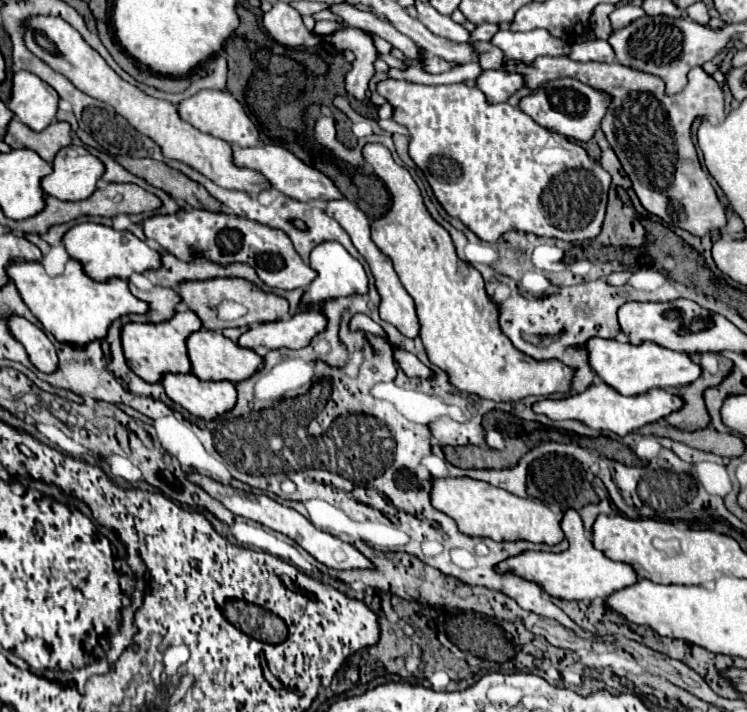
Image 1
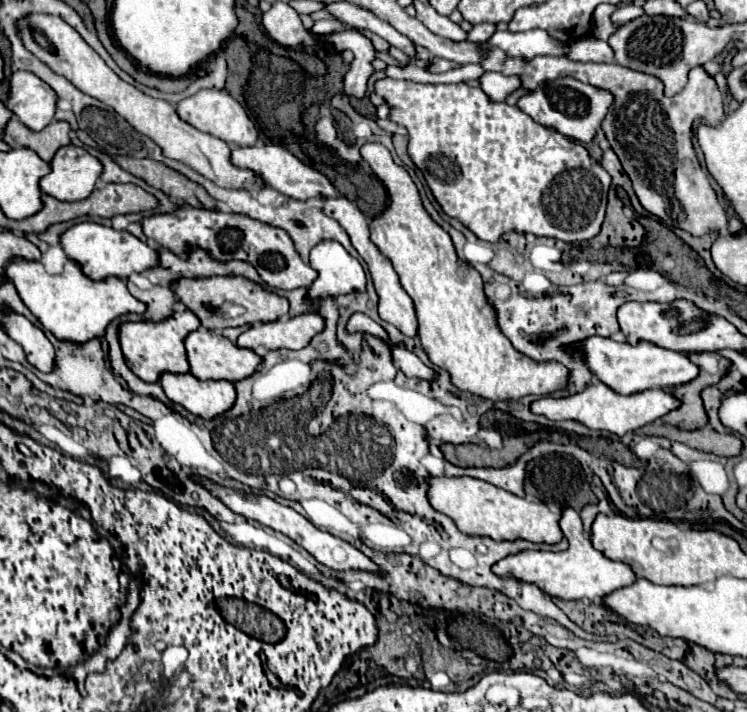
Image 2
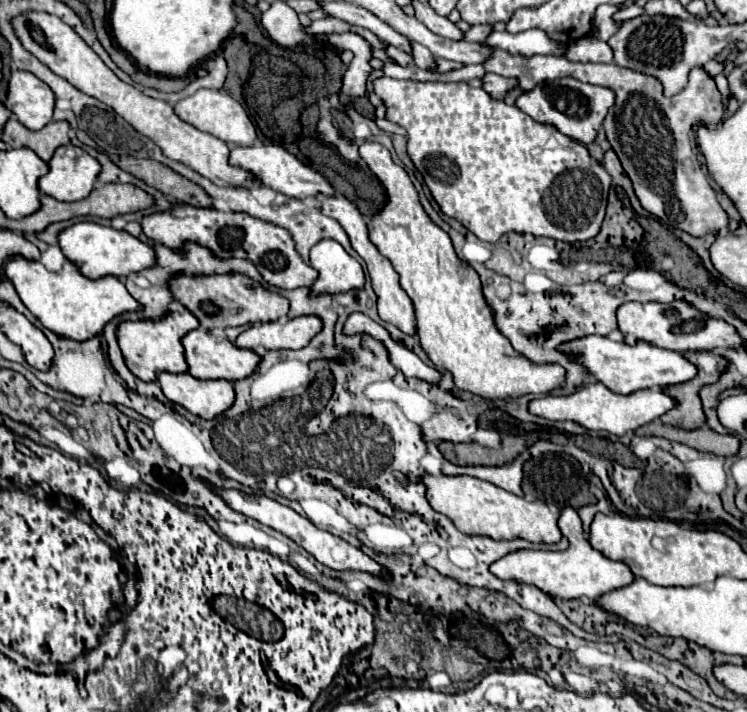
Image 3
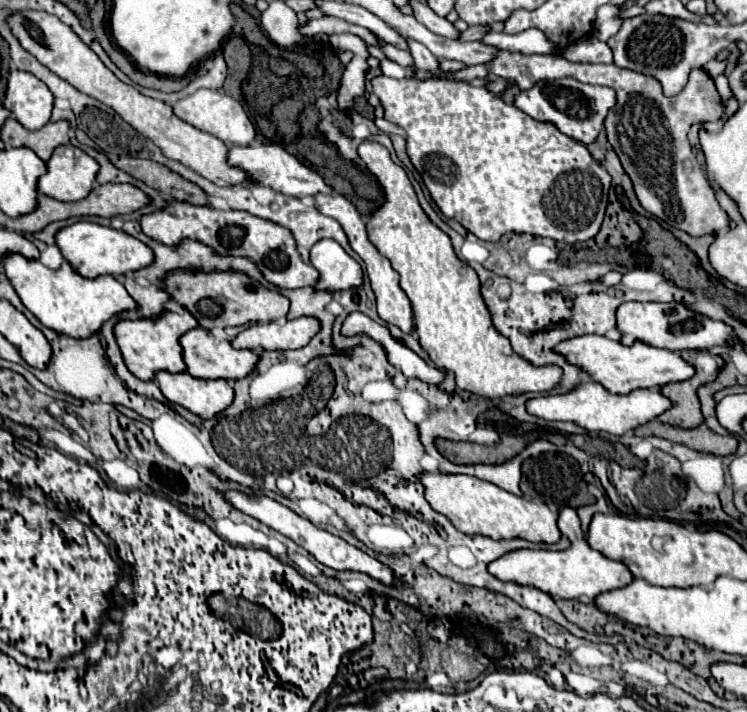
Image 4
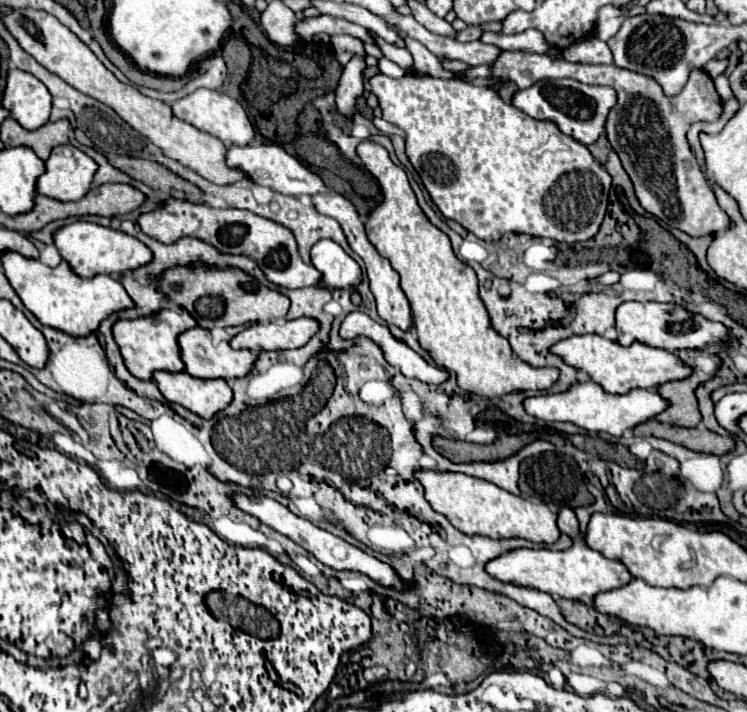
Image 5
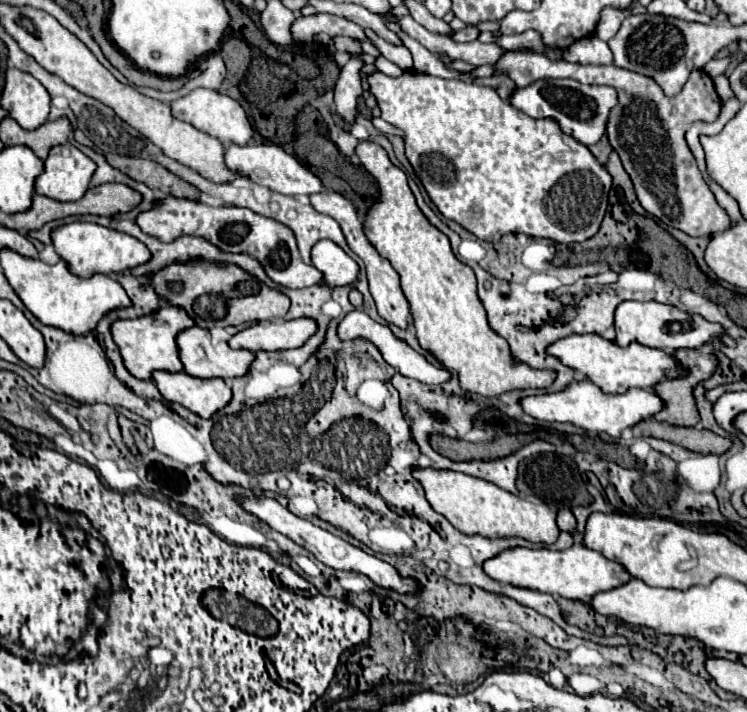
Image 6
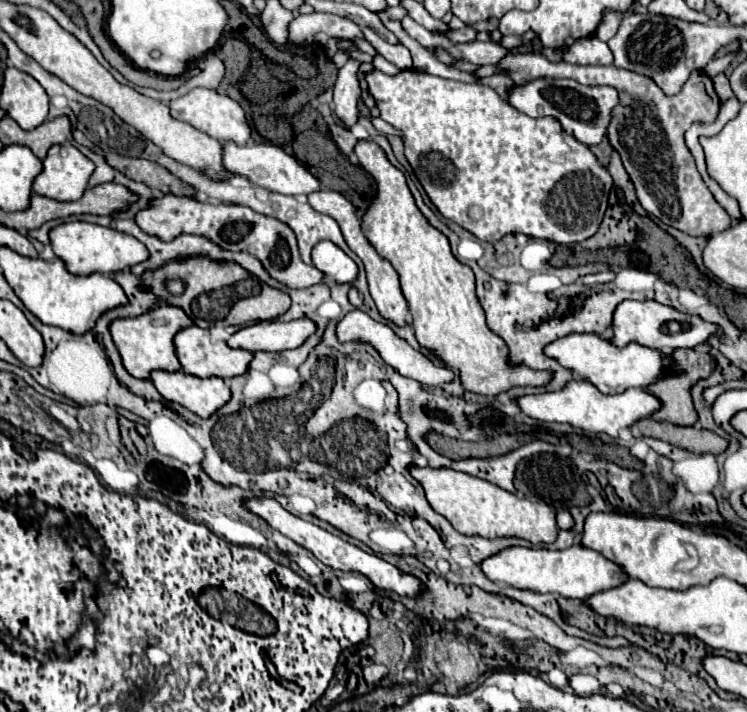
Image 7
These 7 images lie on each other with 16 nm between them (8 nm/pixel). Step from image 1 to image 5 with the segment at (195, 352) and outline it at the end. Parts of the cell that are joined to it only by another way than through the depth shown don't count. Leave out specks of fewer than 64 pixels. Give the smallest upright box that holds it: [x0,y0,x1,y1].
[178,326,258,380]

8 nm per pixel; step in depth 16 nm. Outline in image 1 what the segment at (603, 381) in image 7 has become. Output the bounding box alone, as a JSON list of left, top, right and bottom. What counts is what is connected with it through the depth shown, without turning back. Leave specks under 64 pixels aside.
[588,338,702,396]

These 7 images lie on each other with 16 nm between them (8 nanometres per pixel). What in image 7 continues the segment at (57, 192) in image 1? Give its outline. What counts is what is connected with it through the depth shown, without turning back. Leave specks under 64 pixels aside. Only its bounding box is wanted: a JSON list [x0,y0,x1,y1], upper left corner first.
[34,144,94,200]

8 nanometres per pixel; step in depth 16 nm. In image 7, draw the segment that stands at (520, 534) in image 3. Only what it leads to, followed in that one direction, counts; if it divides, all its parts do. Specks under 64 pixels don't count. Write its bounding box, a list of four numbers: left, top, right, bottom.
[410,468,558,544]

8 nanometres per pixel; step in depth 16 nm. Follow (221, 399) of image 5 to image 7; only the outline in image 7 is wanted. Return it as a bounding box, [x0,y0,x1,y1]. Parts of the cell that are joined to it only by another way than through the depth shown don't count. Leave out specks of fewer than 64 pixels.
[152,372,232,418]

